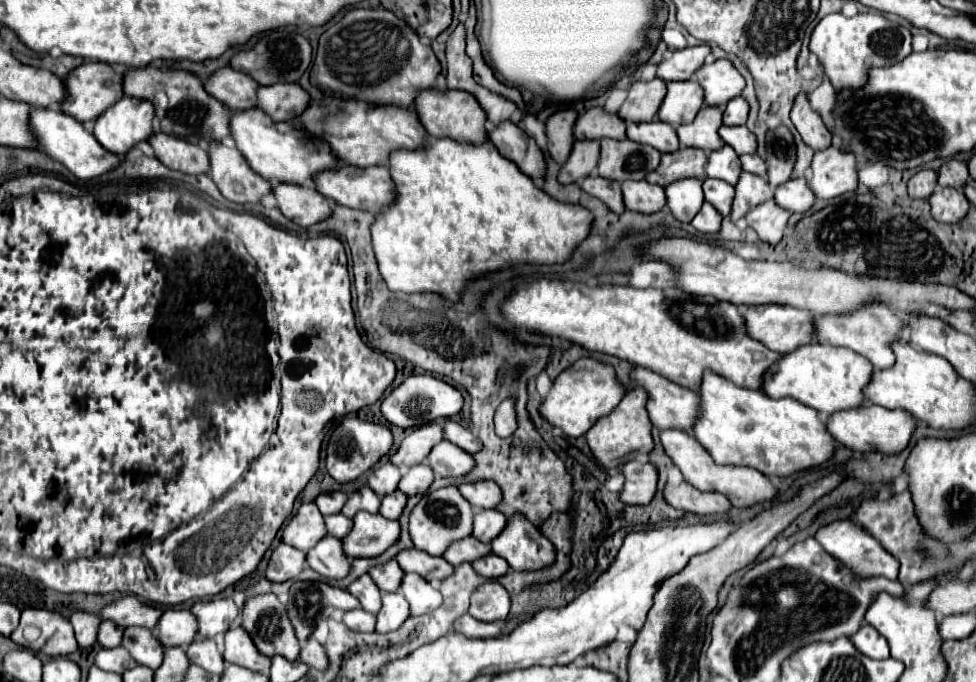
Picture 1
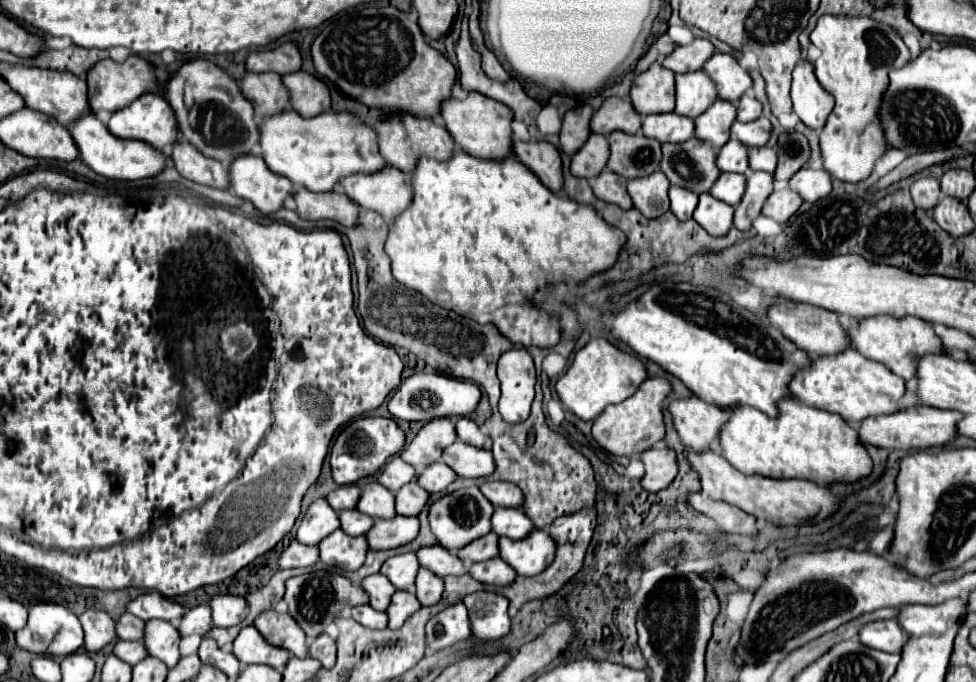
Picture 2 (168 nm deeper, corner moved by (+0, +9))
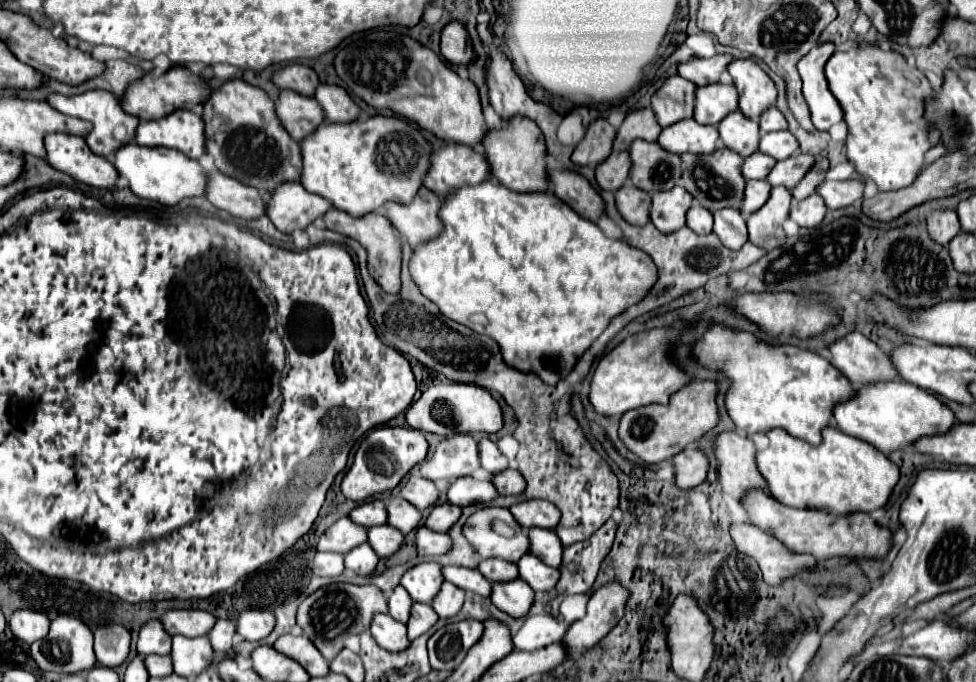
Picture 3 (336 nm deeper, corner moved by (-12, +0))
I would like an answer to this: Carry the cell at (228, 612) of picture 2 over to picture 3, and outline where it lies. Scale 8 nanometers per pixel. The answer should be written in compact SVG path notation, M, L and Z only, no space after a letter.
M246 610L236 622L238 634L248 642L258 642L274 630L276 618L270 610Z

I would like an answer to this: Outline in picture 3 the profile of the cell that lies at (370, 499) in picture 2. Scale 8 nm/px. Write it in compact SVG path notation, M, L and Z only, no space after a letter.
M402 496L388 498L386 508L388 508L388 524L398 528L402 534L410 534L410 532L414 532L420 526L422 512L418 508L414 508Z

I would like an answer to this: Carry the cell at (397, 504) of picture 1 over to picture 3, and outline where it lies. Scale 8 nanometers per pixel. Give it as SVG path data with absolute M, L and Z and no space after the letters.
M440 504L440 506L432 508L430 516L426 518L426 526L436 530L436 532L448 532L458 522L460 516L462 516L462 508L460 506Z

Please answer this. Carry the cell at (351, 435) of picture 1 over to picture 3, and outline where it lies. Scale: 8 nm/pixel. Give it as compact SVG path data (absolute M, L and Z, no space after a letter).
M376 428L358 446L354 454L354 464L342 480L342 494L354 502L364 502L374 494L388 492L400 484L400 480L420 464L428 454L428 442L422 432L406 428Z

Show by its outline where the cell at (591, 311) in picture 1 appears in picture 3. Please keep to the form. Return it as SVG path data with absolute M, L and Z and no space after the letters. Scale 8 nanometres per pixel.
M714 326L704 332L704 338L696 344L694 352L704 366L726 372L730 380L726 408L736 430L744 434L782 428L790 436L818 446L822 442L822 430L830 426L834 406L856 396L856 388L850 380L820 354L790 344L768 346L756 342L748 332L732 332Z

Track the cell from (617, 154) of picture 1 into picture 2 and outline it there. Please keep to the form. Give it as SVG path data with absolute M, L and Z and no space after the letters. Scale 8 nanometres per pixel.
M614 131L608 135L610 143L610 159L606 167L622 175L626 179L644 177L658 169L662 159L660 143L656 139L648 139L642 133L628 135L624 131Z

